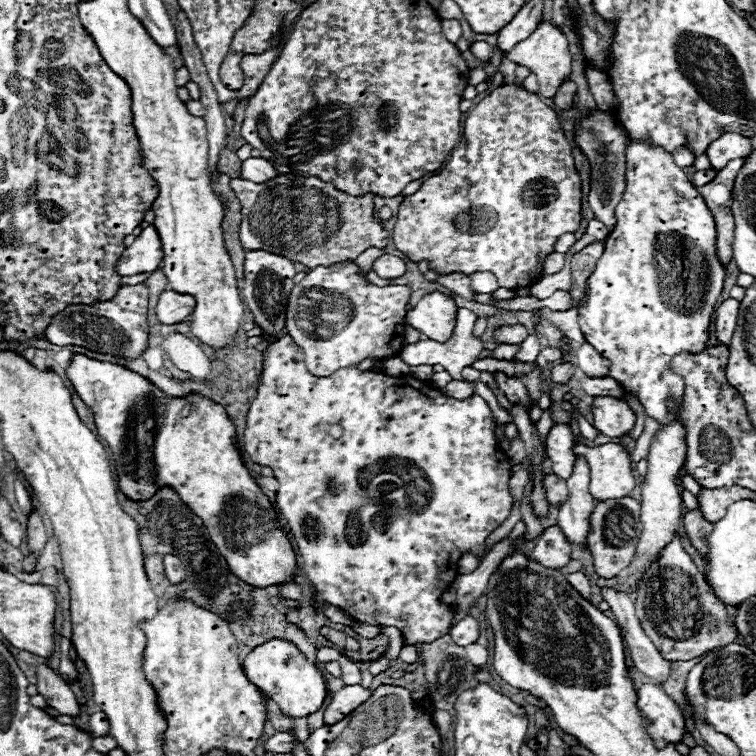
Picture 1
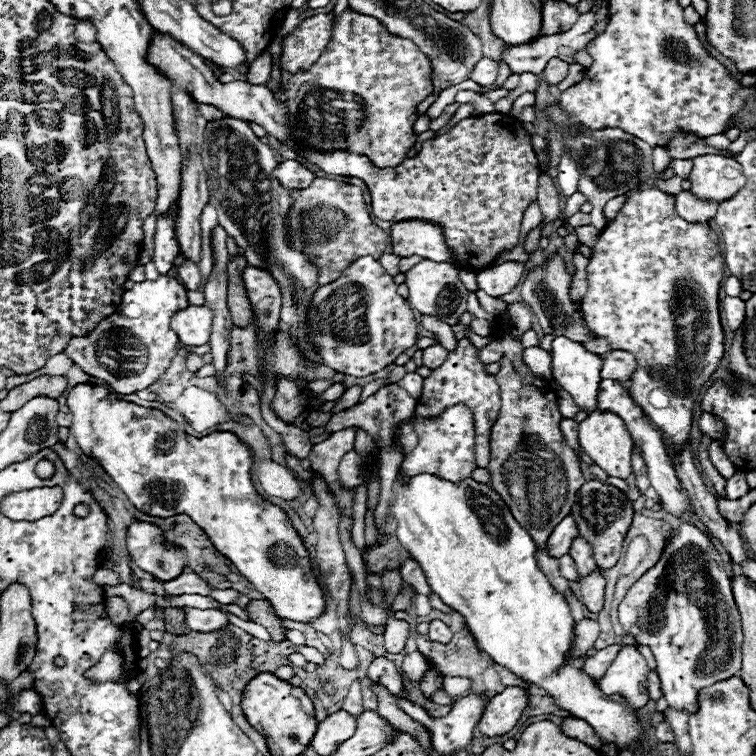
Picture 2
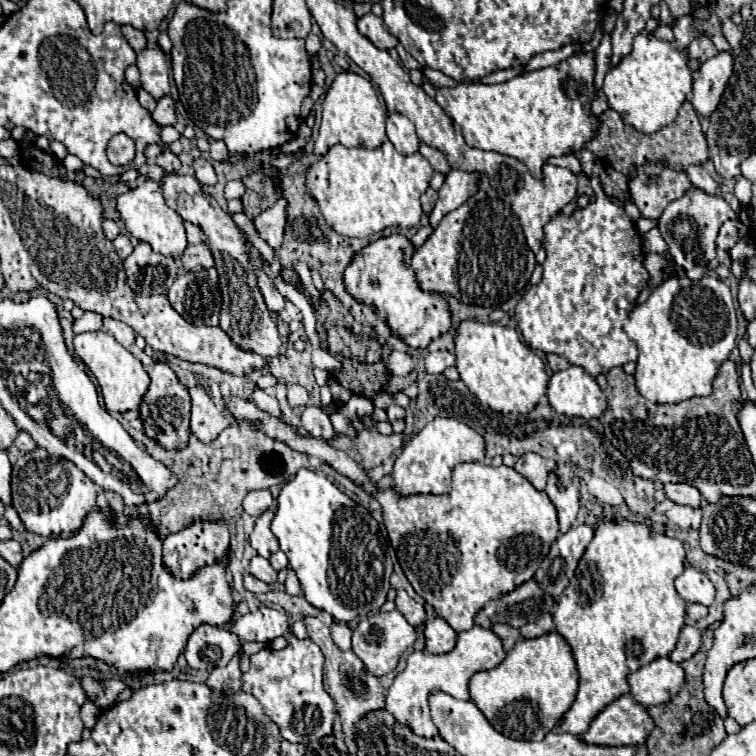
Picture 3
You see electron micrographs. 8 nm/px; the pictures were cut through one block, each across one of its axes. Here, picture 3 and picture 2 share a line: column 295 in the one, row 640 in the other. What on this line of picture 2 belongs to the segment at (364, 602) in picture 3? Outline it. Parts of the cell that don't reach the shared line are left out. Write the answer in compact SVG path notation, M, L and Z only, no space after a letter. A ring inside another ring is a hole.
M418 474L410 476L404 486L396 482L392 490L394 500L388 512L396 520L396 538L400 546L404 546L420 564L432 592L466 618L466 626L474 634L478 648L494 662L510 668L518 678L546 690L556 700L558 708L568 710L574 718L586 720L600 734L604 744L616 742L620 748L626 744L638 748L640 736L644 734L638 714L628 710L628 704L620 696L604 696L598 684L580 672L584 658L560 668L564 652L574 638L574 620L564 598L554 592L548 578L538 568L536 544L514 520L506 502L490 486L472 478L450 482L432 474Z

